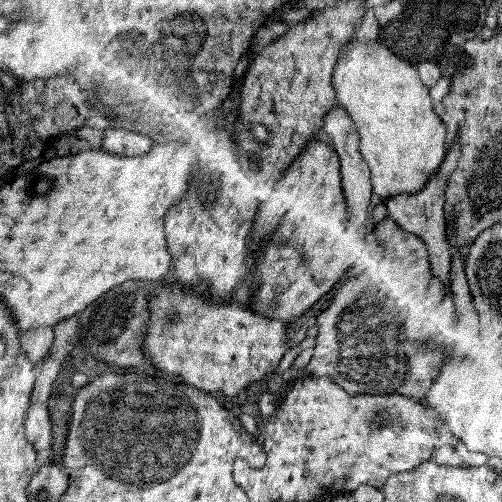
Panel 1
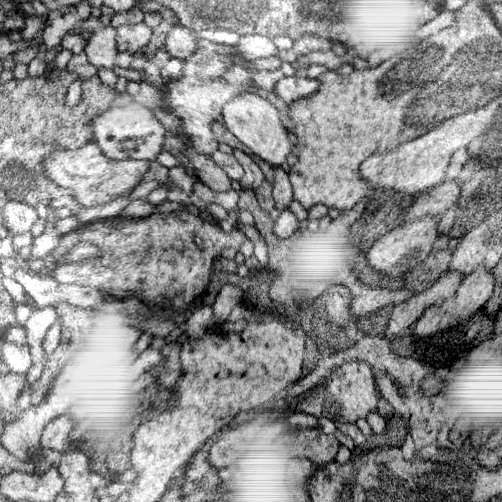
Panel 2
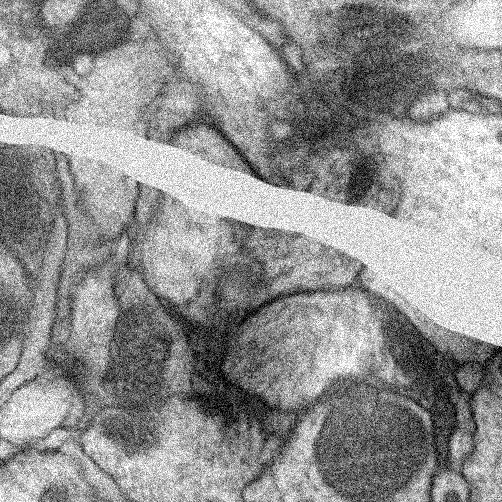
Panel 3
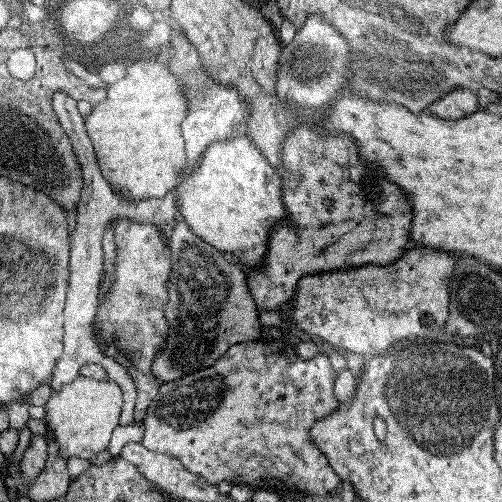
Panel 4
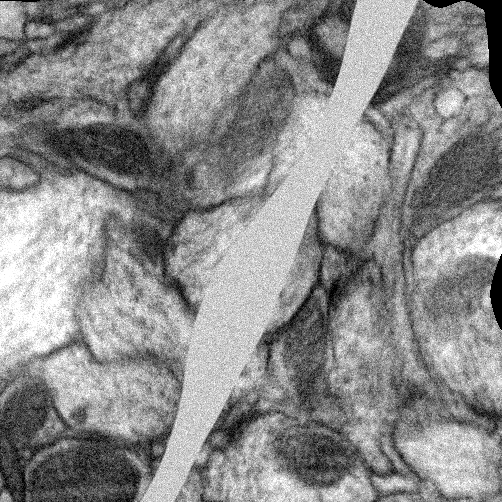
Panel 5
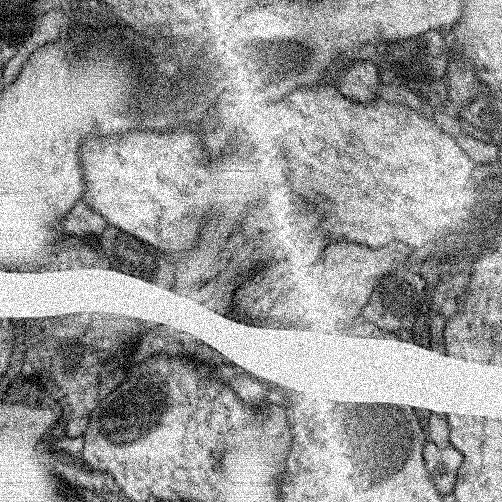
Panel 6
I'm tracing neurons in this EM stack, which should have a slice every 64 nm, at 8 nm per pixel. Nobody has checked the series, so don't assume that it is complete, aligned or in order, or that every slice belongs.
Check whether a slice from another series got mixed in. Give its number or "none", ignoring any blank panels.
2

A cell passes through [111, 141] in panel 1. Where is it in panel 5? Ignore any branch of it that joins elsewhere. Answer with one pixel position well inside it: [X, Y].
[12, 174]

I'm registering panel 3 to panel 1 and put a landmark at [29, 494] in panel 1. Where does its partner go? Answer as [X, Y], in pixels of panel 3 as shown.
[466, 501]

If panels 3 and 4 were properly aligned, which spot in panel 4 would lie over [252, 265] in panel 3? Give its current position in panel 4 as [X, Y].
[301, 231]

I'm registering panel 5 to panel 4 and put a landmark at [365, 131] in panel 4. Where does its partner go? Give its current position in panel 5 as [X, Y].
[92, 206]

